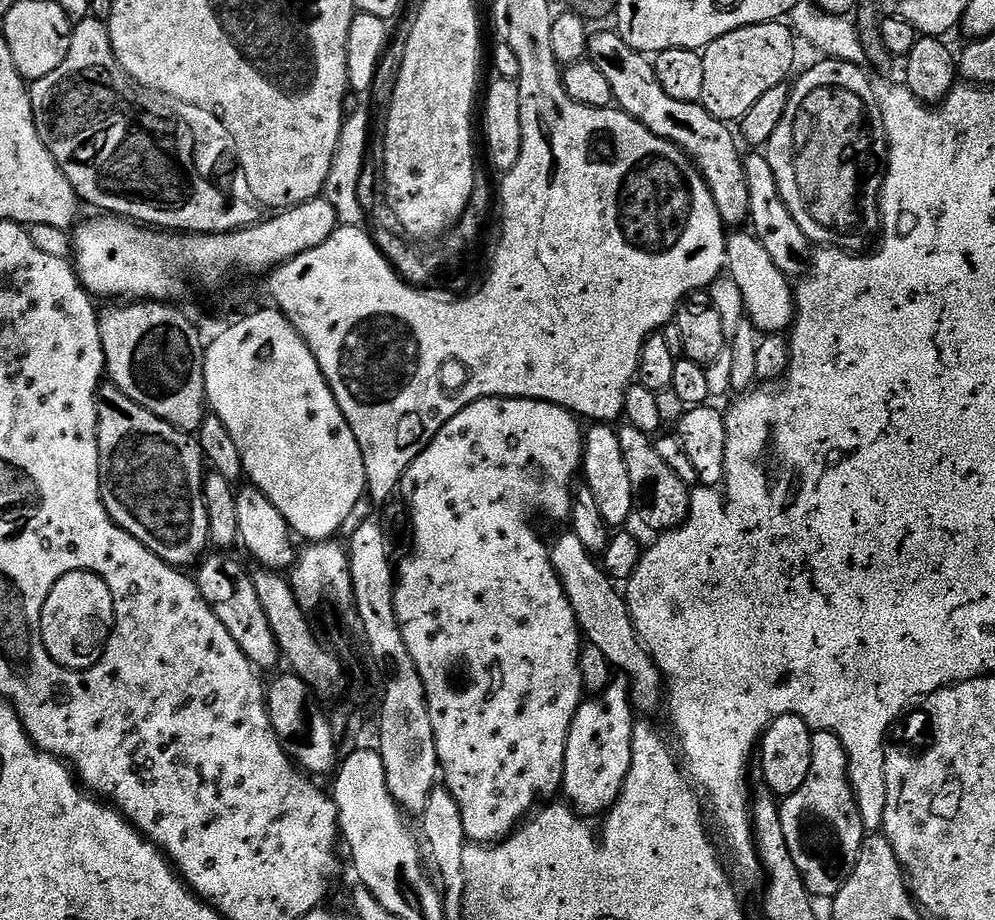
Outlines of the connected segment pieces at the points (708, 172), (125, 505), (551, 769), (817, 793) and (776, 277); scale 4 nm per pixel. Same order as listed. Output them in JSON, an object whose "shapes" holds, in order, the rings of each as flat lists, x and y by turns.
{"shapes":[[[619,31,600,32,588,42,587,55,592,64,606,74,606,82,612,87,613,101,621,112,627,112,639,124,644,124,655,136,678,144,693,163,712,192,715,205,727,227,736,228,749,217,749,186,746,181,743,159,738,154,737,137,725,121,714,118,704,105,697,102,670,98,659,84,653,61,645,53,635,52,620,36]],[[115,386,101,387,96,397,96,409,98,410,98,450,100,451,100,499,104,501,106,510,110,514,110,518,122,530,126,530,126,534,130,534,134,538,138,538,138,542,142,542,142,546,146,546,146,550,153,552,158,558,165,560,167,564,173,568,181,570,187,569,187,564,195,565,209,551,209,531,208,531,208,514,207,502,204,500,204,480,206,475,206,459,199,443,189,433,180,431,173,424,167,424,162,418,158,418,154,414,150,414,150,410,146,410,142,406,138,406,138,402,134,402,126,394,122,394]],[[485,396,454,414,454,418,450,418,450,422,438,430,422,454,414,458,402,477,402,488,412,495,412,553,401,562,400,568,398,564,394,576,393,606,408,657,412,659,412,665,424,687,430,722,434,726,443,787,447,788,458,804,467,839,478,844,491,846,511,836,533,809,551,801,555,797,552,795,561,791,570,722,574,722,574,714,586,696,579,670,582,647,580,625,564,593,559,574,552,565,549,545,544,545,539,534,532,529,532,519,539,512,552,520,569,519,574,503,572,479,576,472,578,476,584,459,585,433,582,428,580,430,579,423,581,421,573,413,558,404,547,404,541,400,519,400,517,396]],[[832,731,813,733,809,774,796,792,783,799,780,817,786,846,802,874,808,893,814,898,836,896,838,890,846,886,846,878,854,874,866,833,852,787,848,784,846,752]],[[738,230,728,236,727,242,727,261,726,268,731,277,741,290,743,296,744,308,746,316,751,319,759,333,762,334,780,334,787,331,795,321,796,302,795,289,789,280,789,277,784,275,784,272,778,270,778,266,770,259,770,254,766,248,762,246,759,239,753,233,748,234]]]}

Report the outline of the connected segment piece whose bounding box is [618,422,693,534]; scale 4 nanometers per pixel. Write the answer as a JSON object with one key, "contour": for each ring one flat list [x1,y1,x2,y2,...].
{"contour":[[625,423,619,429,622,455,625,458,630,484,633,486,633,500,638,518,648,528,657,528,663,534,675,530,688,520,688,511,692,501,693,489,670,468,669,463,658,454,653,437,634,425]]}

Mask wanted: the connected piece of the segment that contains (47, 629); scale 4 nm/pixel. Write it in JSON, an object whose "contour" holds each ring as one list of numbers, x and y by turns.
{"contour":[[70,570,70,574,54,582,54,590,46,594,46,606,41,607,40,637,45,646,52,644,72,644,81,657,106,654,110,638,114,638,116,607,110,586,98,574,86,570]]}

